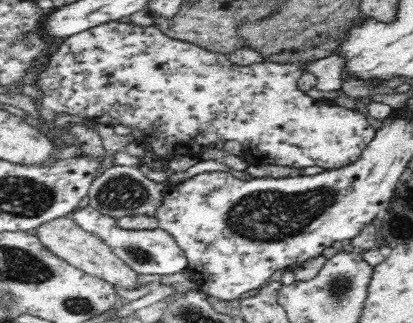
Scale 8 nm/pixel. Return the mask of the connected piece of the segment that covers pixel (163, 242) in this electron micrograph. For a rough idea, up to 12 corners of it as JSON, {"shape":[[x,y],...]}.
{"shape":[[90,206],[70,218],[140,274],[174,275],[189,263],[160,228],[124,229]]}

